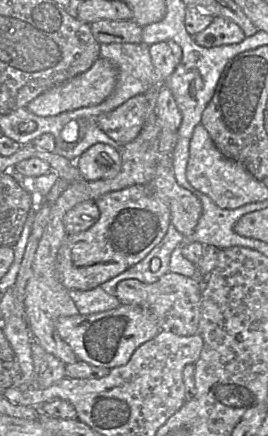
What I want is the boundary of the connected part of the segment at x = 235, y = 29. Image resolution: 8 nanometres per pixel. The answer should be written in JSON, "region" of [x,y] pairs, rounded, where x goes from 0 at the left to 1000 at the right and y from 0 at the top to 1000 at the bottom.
{"region":[[[799,39],[772,64],[724,83],[728,96],[765,110],[881,101],[914,87],[907,69],[836,39]]]}

